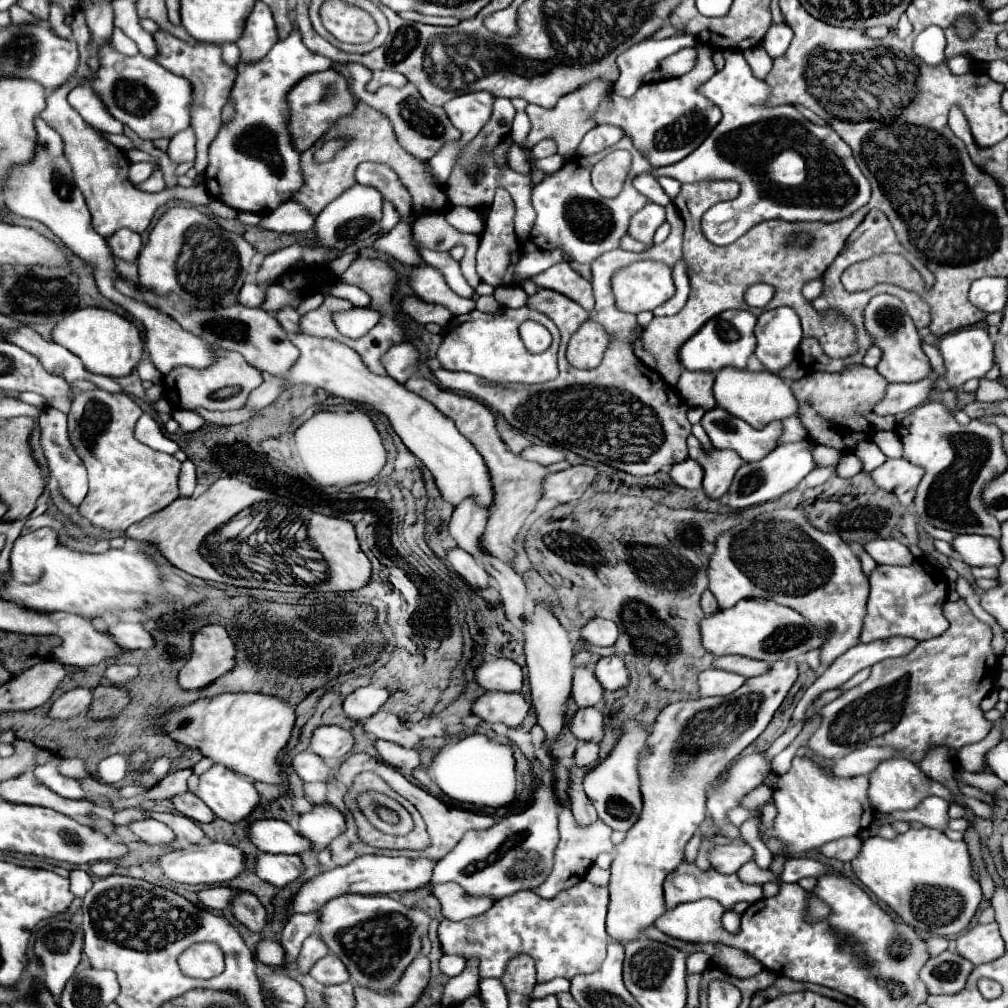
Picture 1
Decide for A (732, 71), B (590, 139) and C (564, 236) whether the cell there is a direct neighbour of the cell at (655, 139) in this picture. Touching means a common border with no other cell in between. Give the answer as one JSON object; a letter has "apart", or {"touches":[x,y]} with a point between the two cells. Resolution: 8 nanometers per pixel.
{"A":{"touches":[709,132]},"B":{"touches":[614,125]},"C":{"touches":[639,151]}}

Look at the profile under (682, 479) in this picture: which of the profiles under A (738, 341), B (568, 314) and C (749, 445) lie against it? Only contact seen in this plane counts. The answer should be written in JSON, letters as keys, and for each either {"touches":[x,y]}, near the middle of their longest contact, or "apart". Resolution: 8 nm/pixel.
{"A":"apart","B":{"touches":[677,462]},"C":"apart"}

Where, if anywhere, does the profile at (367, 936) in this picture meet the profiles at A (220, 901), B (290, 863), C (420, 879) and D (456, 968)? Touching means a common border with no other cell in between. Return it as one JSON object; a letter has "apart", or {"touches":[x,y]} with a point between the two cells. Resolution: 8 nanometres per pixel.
{"A":"apart","B":"apart","C":{"touches":[356,893]},"D":"apart"}

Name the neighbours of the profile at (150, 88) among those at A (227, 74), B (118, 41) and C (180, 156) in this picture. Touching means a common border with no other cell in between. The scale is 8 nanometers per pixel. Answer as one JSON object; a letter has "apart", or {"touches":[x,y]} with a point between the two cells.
{"A":{"touches":[181,76]},"B":{"touches":[120,52]},"C":{"touches":[178,132]}}

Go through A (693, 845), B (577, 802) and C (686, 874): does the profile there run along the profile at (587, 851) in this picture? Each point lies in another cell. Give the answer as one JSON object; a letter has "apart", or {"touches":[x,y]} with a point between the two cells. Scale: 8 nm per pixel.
{"A":"apart","B":{"touches":[576,818]},"C":"apart"}

